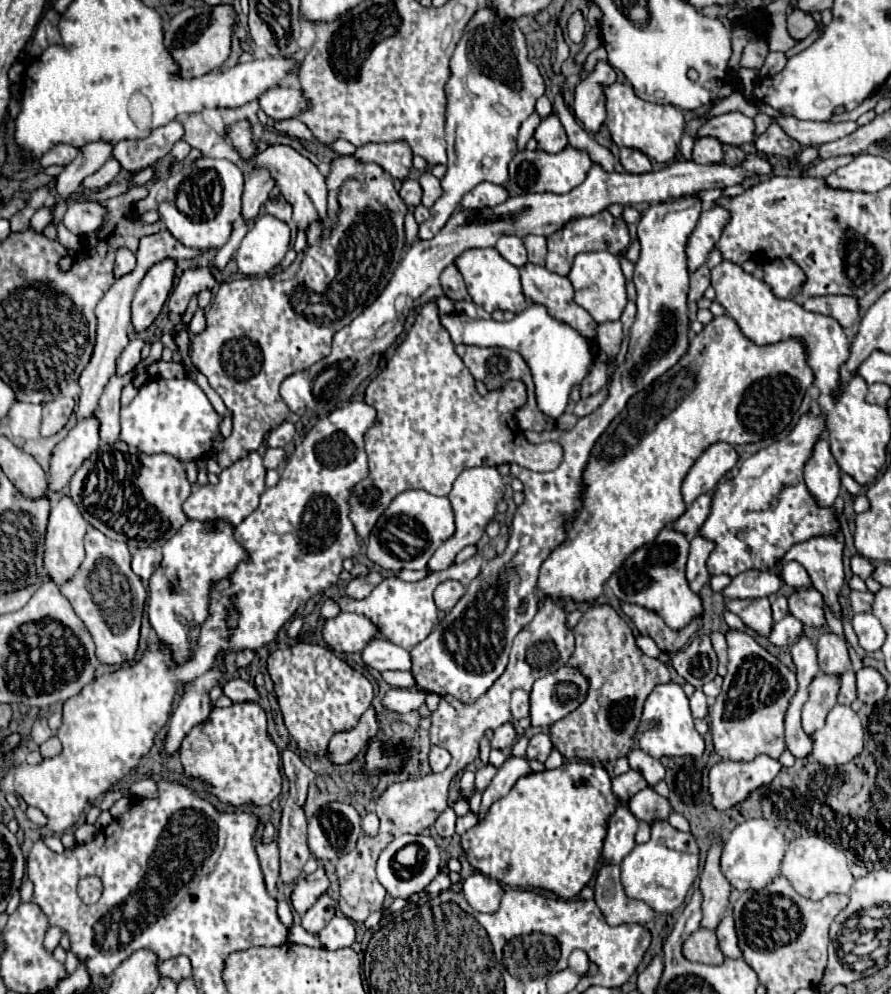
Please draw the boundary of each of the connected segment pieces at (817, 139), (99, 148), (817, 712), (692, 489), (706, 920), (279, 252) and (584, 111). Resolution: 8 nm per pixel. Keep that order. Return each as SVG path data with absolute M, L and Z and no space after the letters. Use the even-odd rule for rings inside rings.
M793 116L773 118L801 146L821 146L857 130L857 122L803 122Z
M93 142L93 144L83 146L79 150L77 158L71 164L67 164L65 170L57 176L55 202L67 200L89 174L99 170L103 166L103 162L107 162L111 158L111 148L113 146L109 142Z
M831 674L815 676L815 680L811 682L811 690L809 690L809 700L805 702L803 712L801 712L805 734L811 736L815 730L823 726L827 712L837 702L837 692L839 692L839 678Z
M715 442L711 444L693 464L689 474L683 480L681 492L683 500L689 506L699 494L711 492L719 478L729 472L737 462L737 452L727 442Z
M721 844L711 846L705 860L705 868L701 872L701 882L699 882L699 890L703 894L701 928L707 928L707 930L715 930L731 906L729 902L731 884L721 874L719 856L721 856Z
M271 214L259 216L235 252L245 276L263 276L273 270L289 250L289 226Z
M597 62L595 70L579 82L575 88L575 104L573 112L583 128L591 134L597 134L605 122L605 106L603 106L603 86L617 80L615 70L609 62Z

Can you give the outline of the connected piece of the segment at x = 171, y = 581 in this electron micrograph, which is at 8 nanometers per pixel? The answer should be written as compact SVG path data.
M187 520L181 530L165 542L163 562L149 580L147 612L157 638L169 646L175 662L187 660L197 642L201 624L209 614L209 590L213 582L227 578L243 560L247 560L247 552L235 542L233 526L227 526L227 522L203 526L203 522Z

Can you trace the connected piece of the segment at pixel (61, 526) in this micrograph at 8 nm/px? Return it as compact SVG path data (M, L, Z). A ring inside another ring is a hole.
M63 496L53 504L47 524L47 538L45 538L45 570L51 574L55 584L67 582L67 578L71 578L71 574L75 574L75 570L81 566L85 558L83 536L87 528L89 528L87 520L81 516L79 508L69 496Z

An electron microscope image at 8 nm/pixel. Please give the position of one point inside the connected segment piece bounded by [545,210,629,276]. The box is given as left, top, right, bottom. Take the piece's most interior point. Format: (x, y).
(600, 232)

